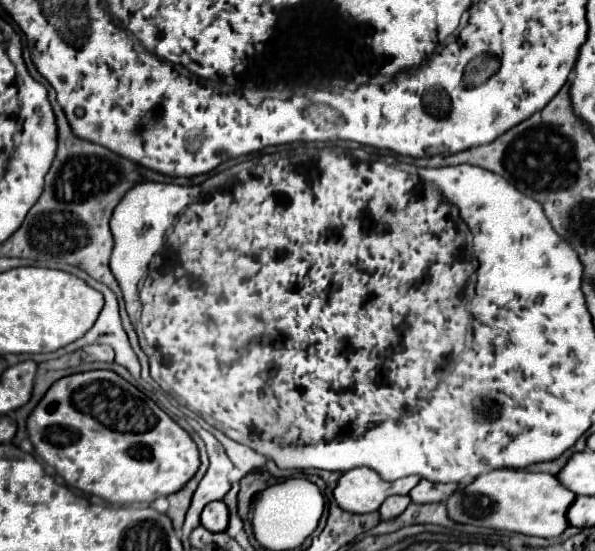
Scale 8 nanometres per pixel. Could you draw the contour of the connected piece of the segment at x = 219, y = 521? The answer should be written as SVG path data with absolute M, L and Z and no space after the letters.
M221 500L207 504L201 512L201 524L211 532L223 532L227 528L227 522L229 522L229 510Z

